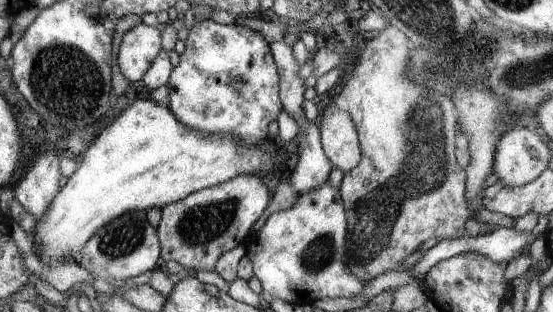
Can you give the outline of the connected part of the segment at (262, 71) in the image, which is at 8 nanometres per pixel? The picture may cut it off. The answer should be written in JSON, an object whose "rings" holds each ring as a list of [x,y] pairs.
{"rings":[[[203,20],[196,26],[189,25],[189,36],[185,40],[185,50],[179,55],[180,62],[171,72],[167,82],[170,95],[168,106],[192,130],[212,136],[212,134],[230,134],[236,140],[258,146],[268,136],[270,122],[282,112],[279,94],[280,73],[271,45],[260,32],[254,32],[248,26],[240,24],[221,25],[212,20]]]}

